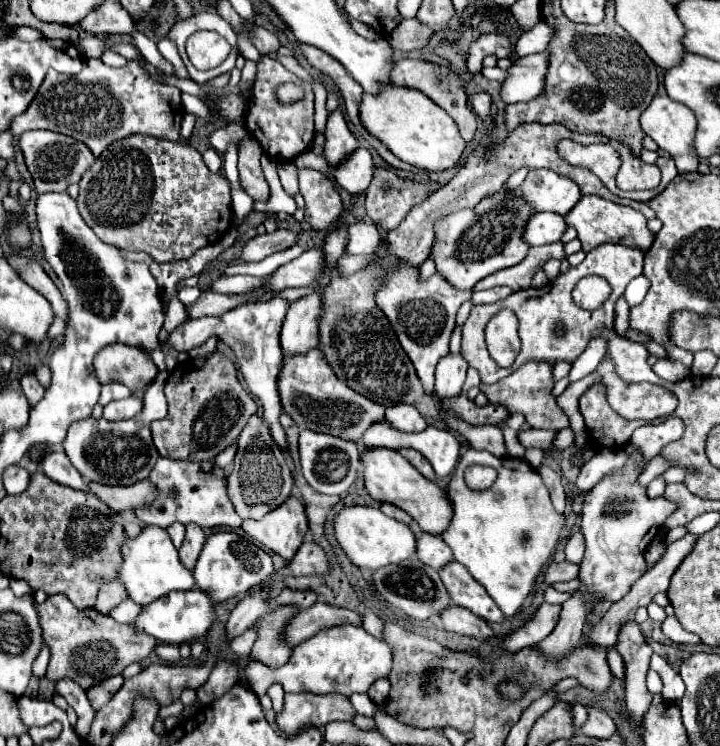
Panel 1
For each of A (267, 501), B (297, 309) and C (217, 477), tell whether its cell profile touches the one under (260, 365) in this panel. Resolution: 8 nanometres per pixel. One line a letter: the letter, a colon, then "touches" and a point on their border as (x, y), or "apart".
A: touches (272, 436)
B: touches (281, 329)
C: apart

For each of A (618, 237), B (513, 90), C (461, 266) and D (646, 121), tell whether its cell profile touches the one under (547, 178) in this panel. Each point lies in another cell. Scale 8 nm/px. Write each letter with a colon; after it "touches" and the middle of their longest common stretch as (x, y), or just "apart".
A: touches (574, 206)
B: apart
C: touches (525, 201)
D: apart

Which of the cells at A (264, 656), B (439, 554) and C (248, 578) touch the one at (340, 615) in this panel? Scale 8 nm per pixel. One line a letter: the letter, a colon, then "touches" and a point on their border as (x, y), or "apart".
A: touches (287, 626)
B: apart
C: apart

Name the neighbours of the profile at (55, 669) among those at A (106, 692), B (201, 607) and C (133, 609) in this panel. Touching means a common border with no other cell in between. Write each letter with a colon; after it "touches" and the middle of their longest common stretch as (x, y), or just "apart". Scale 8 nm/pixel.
A: touches (103, 679)
B: touches (145, 633)
C: touches (118, 621)

